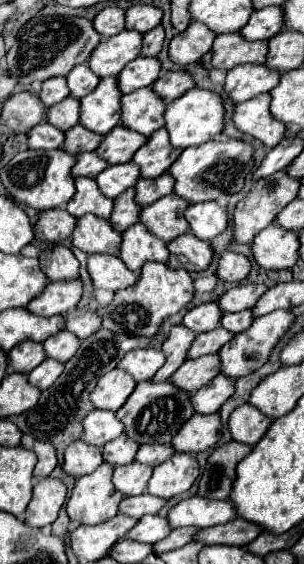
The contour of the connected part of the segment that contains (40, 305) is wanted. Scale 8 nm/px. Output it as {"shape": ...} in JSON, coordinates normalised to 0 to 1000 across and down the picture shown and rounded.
{"shape":[[[214,498],[214,502],[155,502],[135,523],[109,527],[95,534],[89,551],[109,551],[115,559],[168,562],[168,559],[201,559],[227,548],[247,548],[253,534],[266,530],[266,498]]]}

